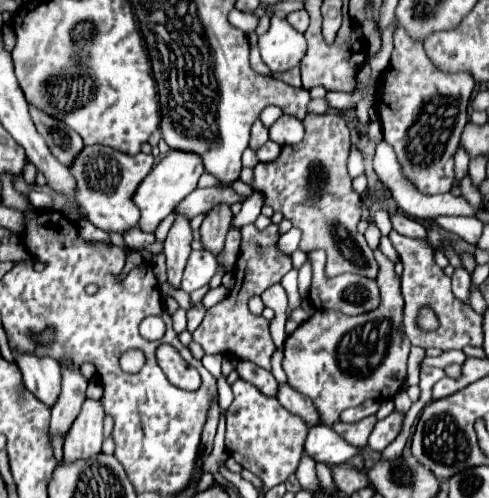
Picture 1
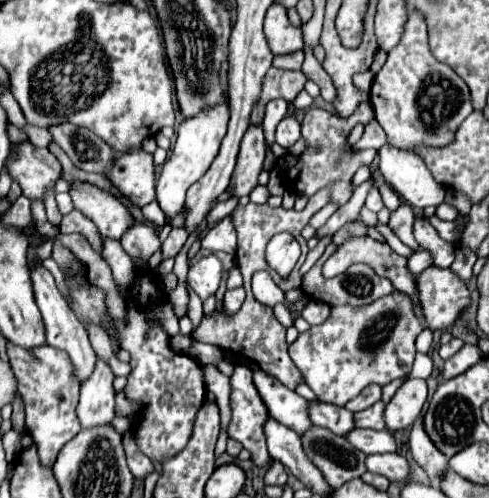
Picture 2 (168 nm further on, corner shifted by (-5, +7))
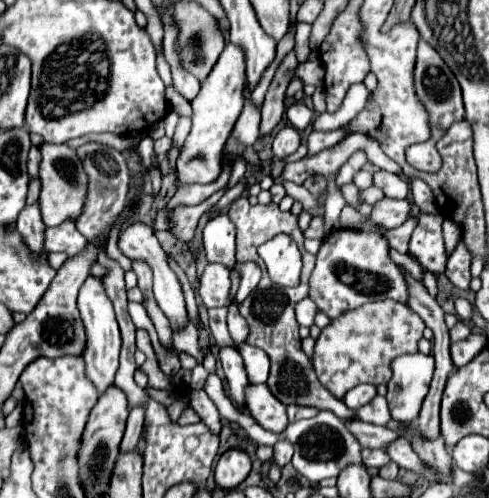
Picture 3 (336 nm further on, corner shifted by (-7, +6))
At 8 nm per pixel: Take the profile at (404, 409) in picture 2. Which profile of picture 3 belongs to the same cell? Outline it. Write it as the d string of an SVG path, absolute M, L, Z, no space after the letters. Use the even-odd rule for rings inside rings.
M403 354L395 358L393 378L387 384L389 412L395 422L409 424L419 416L421 404L429 392L429 382L433 376L433 356Z

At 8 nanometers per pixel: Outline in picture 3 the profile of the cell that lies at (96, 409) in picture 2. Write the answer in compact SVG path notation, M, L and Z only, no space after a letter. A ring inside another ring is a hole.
M89 276L81 290L79 290L79 298L77 298L77 308L81 312L81 320L85 326L85 350L83 350L83 360L85 360L85 374L87 378L93 382L93 386L97 388L97 394L105 394L109 386L113 386L113 378L117 374L119 368L119 348L121 348L121 334L119 334L119 326L115 320L115 312L113 306L99 282L99 278Z

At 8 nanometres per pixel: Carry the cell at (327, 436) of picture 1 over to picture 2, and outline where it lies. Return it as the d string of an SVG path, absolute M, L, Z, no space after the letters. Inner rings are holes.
M353 429L345 439L361 449L363 453L395 453L397 441L389 431L373 431L373 429Z

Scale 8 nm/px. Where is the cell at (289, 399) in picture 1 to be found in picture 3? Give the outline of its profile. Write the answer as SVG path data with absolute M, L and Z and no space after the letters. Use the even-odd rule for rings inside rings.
M351 418L345 424L347 424L347 430L359 440L363 448L385 448L397 436L397 432L387 426L367 424L367 422L361 422L359 418Z

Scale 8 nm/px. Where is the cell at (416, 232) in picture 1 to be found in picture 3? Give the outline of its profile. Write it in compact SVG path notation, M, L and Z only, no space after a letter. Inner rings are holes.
M419 214L419 226L415 228L409 242L409 254L417 256L421 266L431 270L433 274L443 274L449 258L443 242L441 222L443 216Z

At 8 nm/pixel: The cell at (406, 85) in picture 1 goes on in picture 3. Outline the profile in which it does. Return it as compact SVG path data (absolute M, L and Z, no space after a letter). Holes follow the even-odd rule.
M419 40L417 46L417 62L415 62L415 72L413 72L413 82L415 82L415 94L421 100L421 104L427 110L429 116L429 128L431 128L431 140L439 140L453 122L461 122L465 118L465 106L463 106L463 96L459 82L455 74L445 66L443 58L425 42Z

